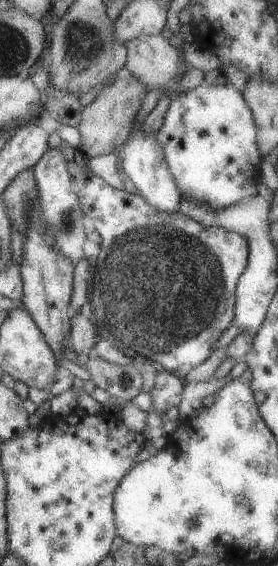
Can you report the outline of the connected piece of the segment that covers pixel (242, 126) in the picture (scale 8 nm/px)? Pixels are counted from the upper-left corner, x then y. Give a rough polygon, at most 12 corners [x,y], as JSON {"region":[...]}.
{"region":[[231,83],[175,96],[154,137],[187,200],[258,195],[256,126]]}

